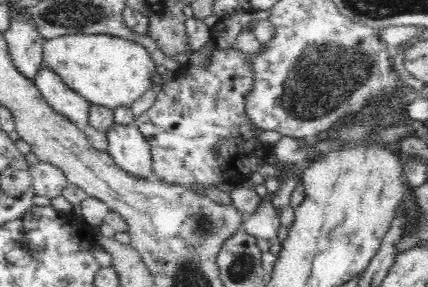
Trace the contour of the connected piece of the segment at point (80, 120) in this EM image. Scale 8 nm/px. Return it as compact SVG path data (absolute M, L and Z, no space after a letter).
M44 64L34 83L56 113L68 119L80 130L89 125L91 102L86 101L75 90L69 89L61 78L48 70Z

